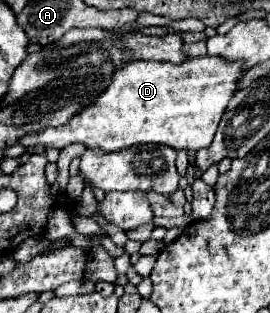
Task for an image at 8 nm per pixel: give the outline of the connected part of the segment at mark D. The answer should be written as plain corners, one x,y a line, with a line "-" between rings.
209,55
187,57
179,65
131,61
123,69
115,71
109,87
65,125
25,135
17,143
23,147
41,145
55,149
63,149
69,143
83,143
87,149
101,149
105,153
141,143
161,143
173,149
197,151
211,145
219,119
235,93
235,81
239,77
239,63
227,63

